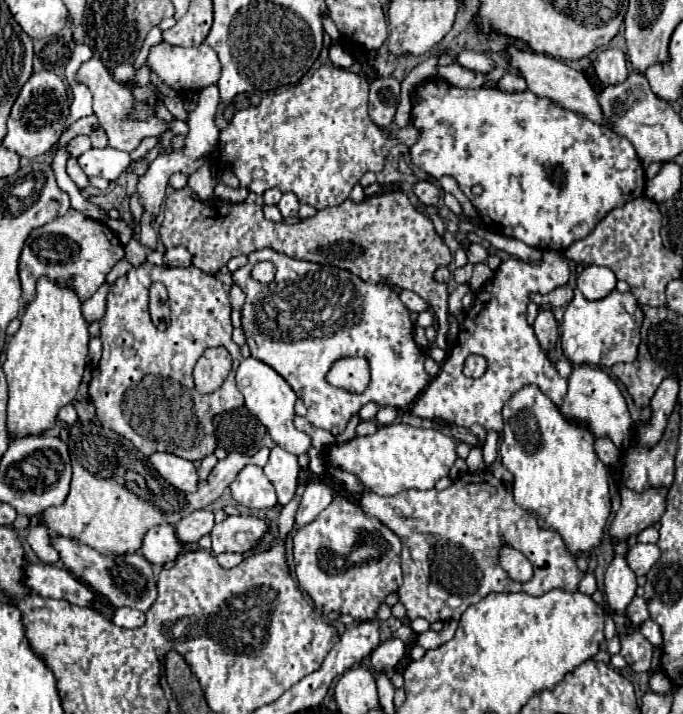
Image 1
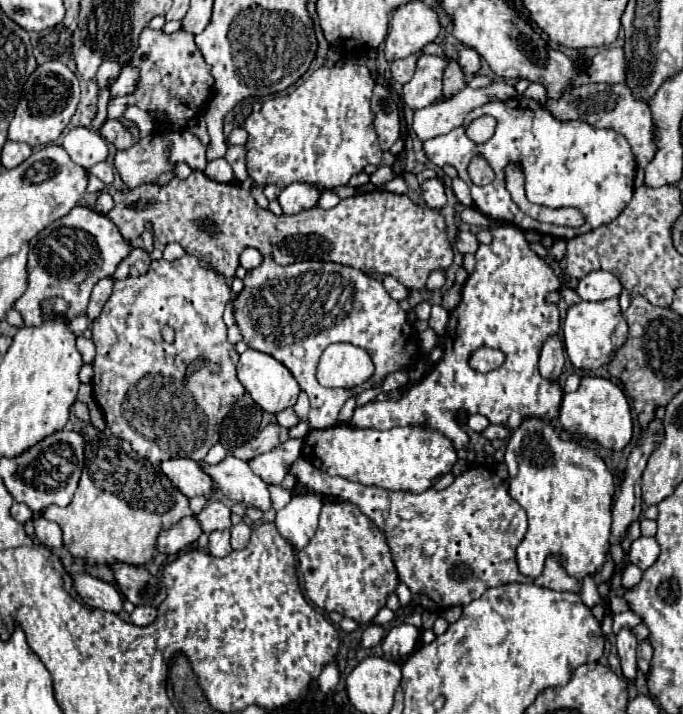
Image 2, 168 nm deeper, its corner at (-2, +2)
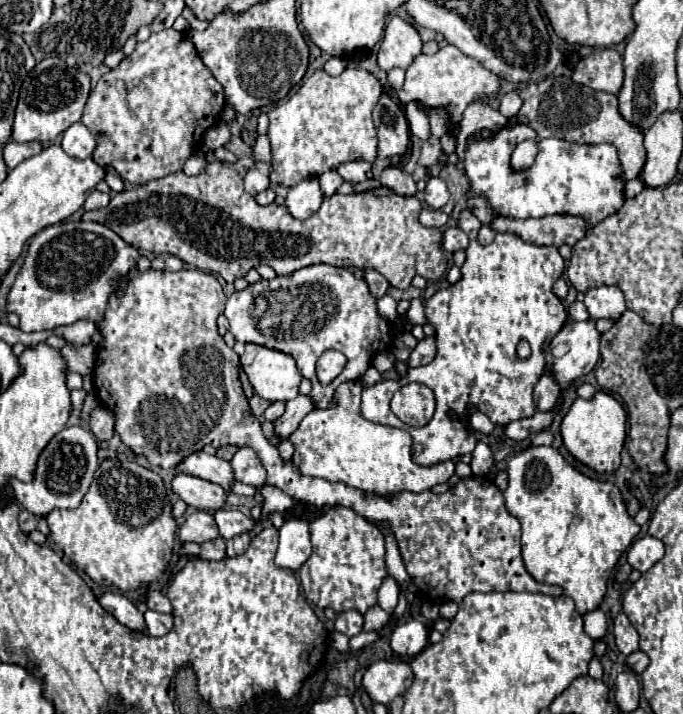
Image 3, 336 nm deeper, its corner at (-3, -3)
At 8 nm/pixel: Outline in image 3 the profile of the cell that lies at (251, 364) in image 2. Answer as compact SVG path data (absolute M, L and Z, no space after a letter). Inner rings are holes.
M247 343L245 353L241 355L241 365L259 397L285 403L299 395L301 375L291 355Z

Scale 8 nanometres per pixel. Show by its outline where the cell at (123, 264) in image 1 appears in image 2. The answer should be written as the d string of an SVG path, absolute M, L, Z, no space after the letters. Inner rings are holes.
M102 278L102 280L94 286L92 298L90 298L90 304L88 304L88 310L86 310L86 314L88 314L90 320L94 320L94 318L100 314L102 306L104 306L106 300L110 298L110 294L112 294L112 284L114 284L114 278Z

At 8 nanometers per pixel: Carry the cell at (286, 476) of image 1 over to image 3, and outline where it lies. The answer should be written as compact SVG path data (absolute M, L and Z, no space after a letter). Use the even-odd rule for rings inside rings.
M247 447L237 449L237 453L229 463L231 463L231 469L235 471L237 481L245 485L255 485L255 487L265 485L265 469L253 449L247 449Z

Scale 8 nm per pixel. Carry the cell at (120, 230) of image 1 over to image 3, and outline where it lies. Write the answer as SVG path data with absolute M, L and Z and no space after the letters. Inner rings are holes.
M211 161L205 171L195 177L185 175L183 171L171 173L163 179L149 181L137 189L127 189L115 193L107 207L97 211L85 211L83 221L103 223L111 231L115 231L125 243L139 247L143 251L161 255L171 253L181 261L195 265L203 271L213 271L221 275L227 283L233 283L239 277L257 265L269 265L277 271L277 275L291 275L297 269L327 263L335 267L369 267L379 271L391 287L407 289L415 275L423 275L429 281L437 281L447 271L447 259L441 249L441 231L435 227L423 227L419 223L421 201L417 197L403 197L387 187L379 187L373 191L341 195L333 193L323 199L323 205L309 219L295 219L285 205L257 205L255 199L245 193L243 177L223 161Z

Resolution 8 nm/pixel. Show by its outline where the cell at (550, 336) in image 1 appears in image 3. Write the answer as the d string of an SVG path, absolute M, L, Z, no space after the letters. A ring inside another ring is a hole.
M545 373L541 375L541 379L537 381L535 389L533 389L533 403L537 411L549 411L559 399L559 387L555 383L555 379Z

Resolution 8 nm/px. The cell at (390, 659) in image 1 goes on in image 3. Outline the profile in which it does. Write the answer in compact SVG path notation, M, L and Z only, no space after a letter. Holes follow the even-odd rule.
M407 621L393 629L391 647L403 657L415 657L429 643L429 629L421 621Z

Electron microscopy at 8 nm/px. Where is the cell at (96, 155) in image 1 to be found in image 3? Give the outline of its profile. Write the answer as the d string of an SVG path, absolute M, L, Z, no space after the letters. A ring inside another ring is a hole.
M73 123L63 133L61 147L67 155L71 155L75 159L85 159L95 149L95 137L91 135L91 131L87 131L87 127L83 127L83 123Z

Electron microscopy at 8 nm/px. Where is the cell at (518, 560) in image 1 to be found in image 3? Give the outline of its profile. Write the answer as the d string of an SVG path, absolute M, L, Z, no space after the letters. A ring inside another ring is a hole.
M529 447L517 453L507 463L507 475L509 487L503 493L505 507L521 523L521 545L527 571L539 583L559 585L563 595L575 601L579 615L595 611L607 593L607 579L613 573L619 557L631 547L641 531L641 527L627 513L619 489L613 483L595 481L579 473L553 447Z

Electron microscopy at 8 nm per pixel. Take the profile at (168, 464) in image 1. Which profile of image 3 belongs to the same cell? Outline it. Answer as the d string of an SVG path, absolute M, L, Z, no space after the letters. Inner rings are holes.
M177 473L173 483L173 493L179 495L189 507L201 509L201 511L217 511L225 507L227 491L219 487L217 483L187 475L187 473Z

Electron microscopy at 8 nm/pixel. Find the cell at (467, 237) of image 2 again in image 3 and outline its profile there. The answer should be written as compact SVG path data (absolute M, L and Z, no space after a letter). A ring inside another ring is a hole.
M447 227L443 231L443 249L453 253L453 251L459 251L459 249L465 249L469 245L469 239L467 235L459 229L459 227Z

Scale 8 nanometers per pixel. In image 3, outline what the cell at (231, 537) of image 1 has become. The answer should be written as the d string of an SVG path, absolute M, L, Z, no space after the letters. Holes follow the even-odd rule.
M219 537L215 541L203 543L201 545L201 559L209 559L209 561L225 559L225 541Z

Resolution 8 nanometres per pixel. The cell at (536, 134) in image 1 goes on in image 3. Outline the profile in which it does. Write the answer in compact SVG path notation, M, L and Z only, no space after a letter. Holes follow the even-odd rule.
M507 125L489 141L471 143L465 151L465 171L471 189L485 195L497 215L513 219L545 217L557 213L581 215L593 227L605 217L617 213L623 207L623 181L619 179L621 167L617 149L613 145L579 145L563 139L537 141L537 157L529 169L515 171L511 167L511 153L517 143L535 139L535 131L527 125Z

